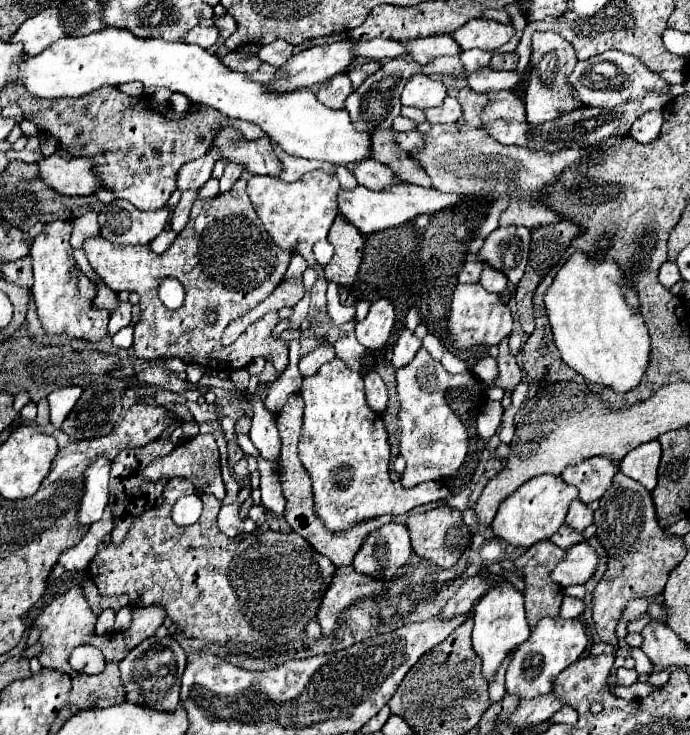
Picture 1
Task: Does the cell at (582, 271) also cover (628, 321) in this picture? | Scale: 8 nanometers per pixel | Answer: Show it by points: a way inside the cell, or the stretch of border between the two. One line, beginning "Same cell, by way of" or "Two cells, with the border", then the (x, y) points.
Same cell, by way of (612, 291)

